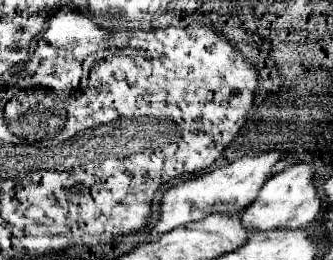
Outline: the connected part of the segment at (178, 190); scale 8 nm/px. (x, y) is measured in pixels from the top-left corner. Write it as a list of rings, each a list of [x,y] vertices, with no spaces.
[[[275,151],[263,153],[259,157],[241,157],[227,167],[213,169],[205,175],[195,175],[183,183],[173,185],[171,189],[165,191],[161,205],[159,205],[159,219],[155,221],[153,227],[149,227],[149,235],[145,241],[153,241],[155,237],[169,233],[185,223],[201,221],[201,219],[205,219],[205,215],[239,213],[243,207],[247,207],[257,197],[257,191],[271,177],[273,165],[277,161],[279,161],[279,153],[275,153]]]

